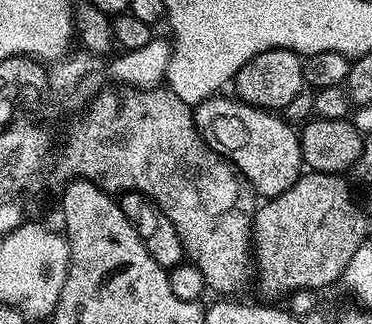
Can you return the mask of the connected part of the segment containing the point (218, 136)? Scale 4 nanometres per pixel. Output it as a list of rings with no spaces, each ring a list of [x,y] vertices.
[[[213,95],[194,108],[196,132],[211,131],[219,154],[235,164],[235,168],[251,182],[260,196],[285,193],[285,189],[297,182],[304,166],[299,131],[278,114],[228,95]]]

